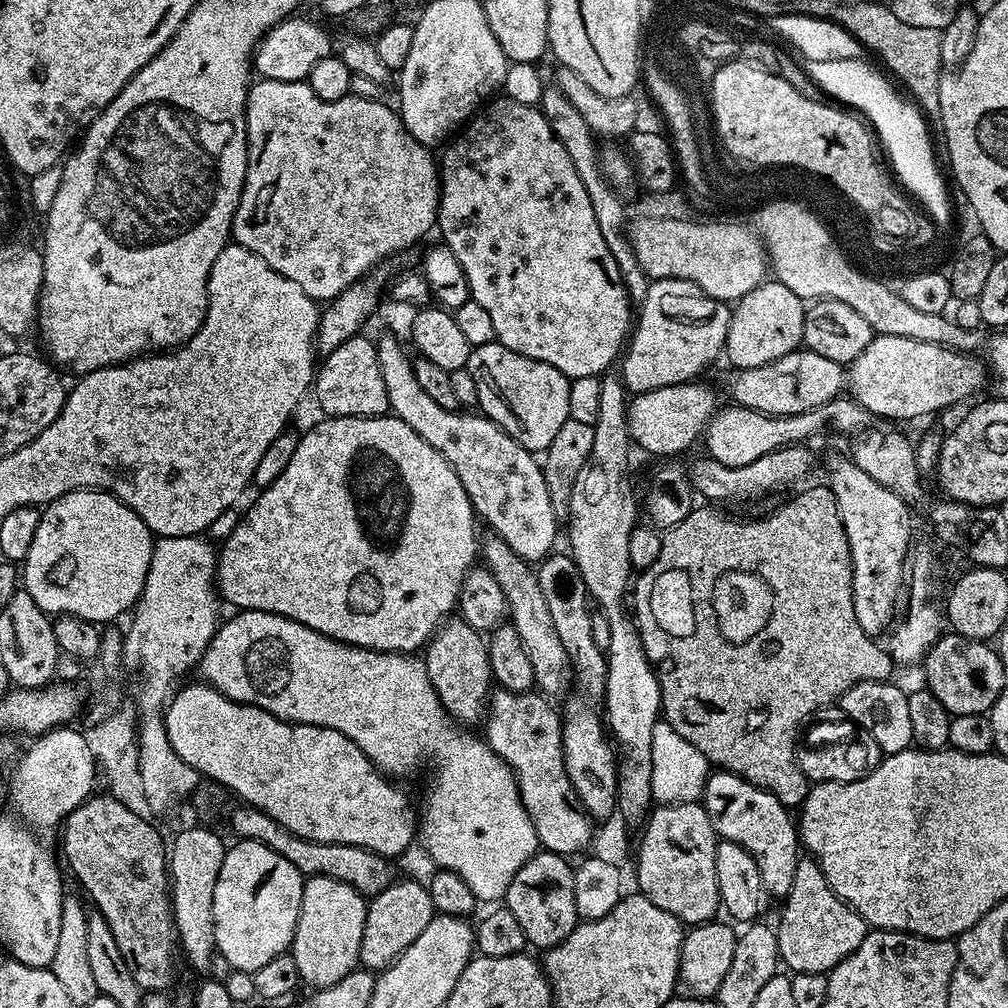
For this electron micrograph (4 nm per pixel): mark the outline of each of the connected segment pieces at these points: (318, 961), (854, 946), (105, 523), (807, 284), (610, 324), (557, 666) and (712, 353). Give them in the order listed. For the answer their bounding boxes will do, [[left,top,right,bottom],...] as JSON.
[[291,876,368,990],[775,858,870,974],[22,488,154,626],[758,203,986,354],[438,98,634,382],[479,534,570,698],[618,278,732,394]]

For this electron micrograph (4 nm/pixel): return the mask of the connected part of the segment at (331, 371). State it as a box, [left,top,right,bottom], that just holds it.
[314,334,389,417]

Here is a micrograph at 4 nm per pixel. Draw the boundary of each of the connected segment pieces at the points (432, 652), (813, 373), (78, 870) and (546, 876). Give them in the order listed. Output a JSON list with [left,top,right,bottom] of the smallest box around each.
[[422,618,494,726],[728,350,846,416],[62,794,178,994],[503,850,578,950]]

